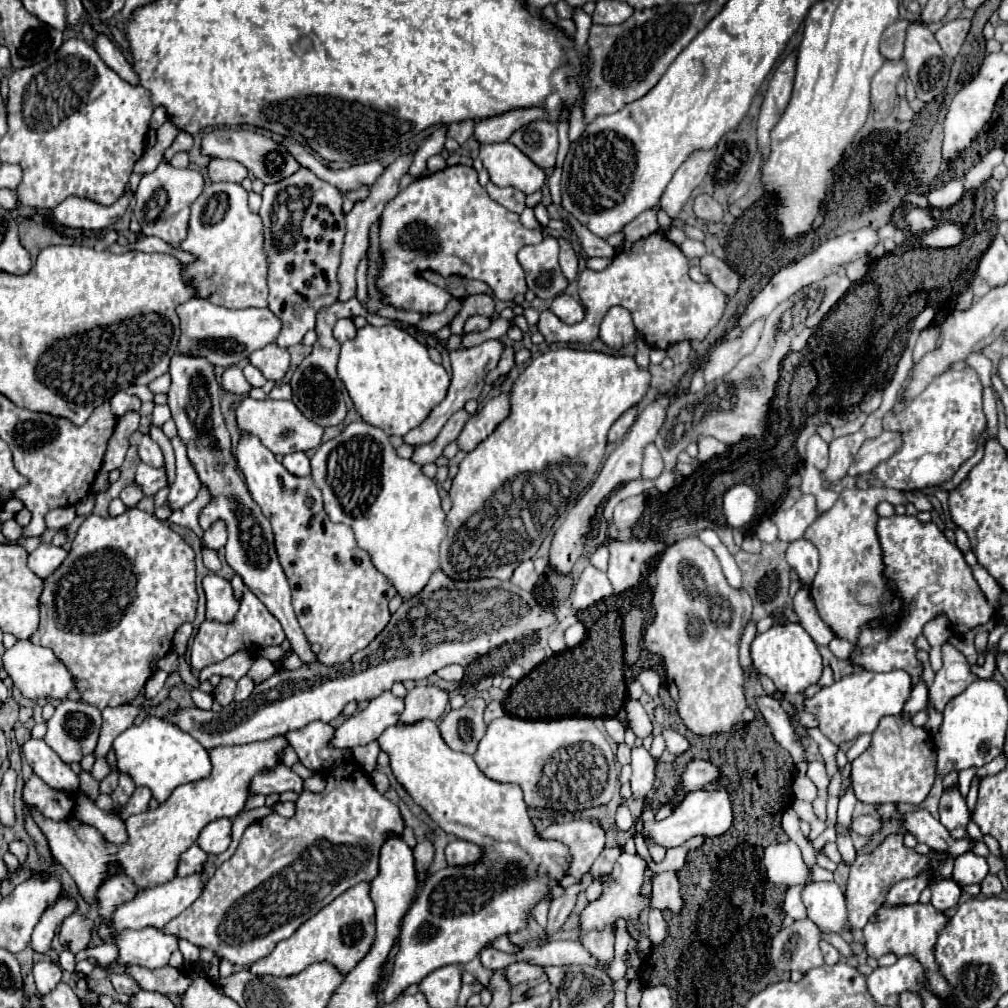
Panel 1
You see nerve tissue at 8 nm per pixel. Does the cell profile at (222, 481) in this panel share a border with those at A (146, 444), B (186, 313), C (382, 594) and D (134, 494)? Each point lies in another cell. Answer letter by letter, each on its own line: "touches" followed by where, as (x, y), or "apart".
A: apart
B: touches (197, 357)
C: touches (278, 560)
D: apart

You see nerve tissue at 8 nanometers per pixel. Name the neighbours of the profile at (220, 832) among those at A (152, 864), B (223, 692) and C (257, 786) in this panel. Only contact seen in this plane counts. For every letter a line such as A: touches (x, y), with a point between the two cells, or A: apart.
A: touches (208, 823)
B: apart
C: apart

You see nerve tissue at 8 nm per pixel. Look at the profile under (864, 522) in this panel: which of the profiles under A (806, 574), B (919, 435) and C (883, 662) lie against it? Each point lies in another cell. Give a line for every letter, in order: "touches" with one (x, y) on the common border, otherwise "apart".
A: touches (818, 555)
B: touches (885, 487)
C: touches (887, 586)

